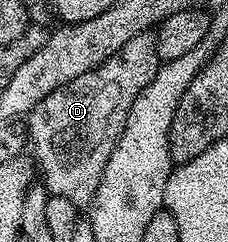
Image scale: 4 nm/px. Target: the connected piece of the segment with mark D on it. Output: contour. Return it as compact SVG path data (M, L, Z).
M151 33L139 34L134 36L134 40L126 40L126 44L122 44L122 48L118 48L118 52L114 52L105 62L98 64L90 72L82 72L82 76L50 92L26 115L26 138L31 149L32 146L36 149L36 162L44 173L42 185L47 188L49 195L64 196L77 208L87 207L91 203L106 160L116 147L134 100L156 75L156 41Z

